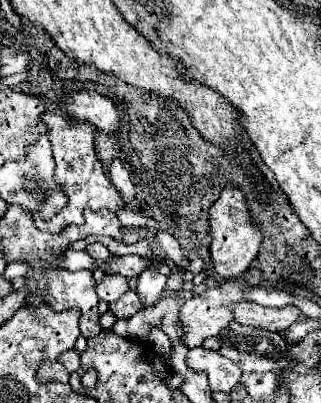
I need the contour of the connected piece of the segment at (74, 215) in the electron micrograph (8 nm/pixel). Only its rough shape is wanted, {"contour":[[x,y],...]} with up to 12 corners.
{"contour":[[45,112],[55,182],[68,198],[41,232],[84,222],[85,208],[125,206],[93,146],[93,126]]}

